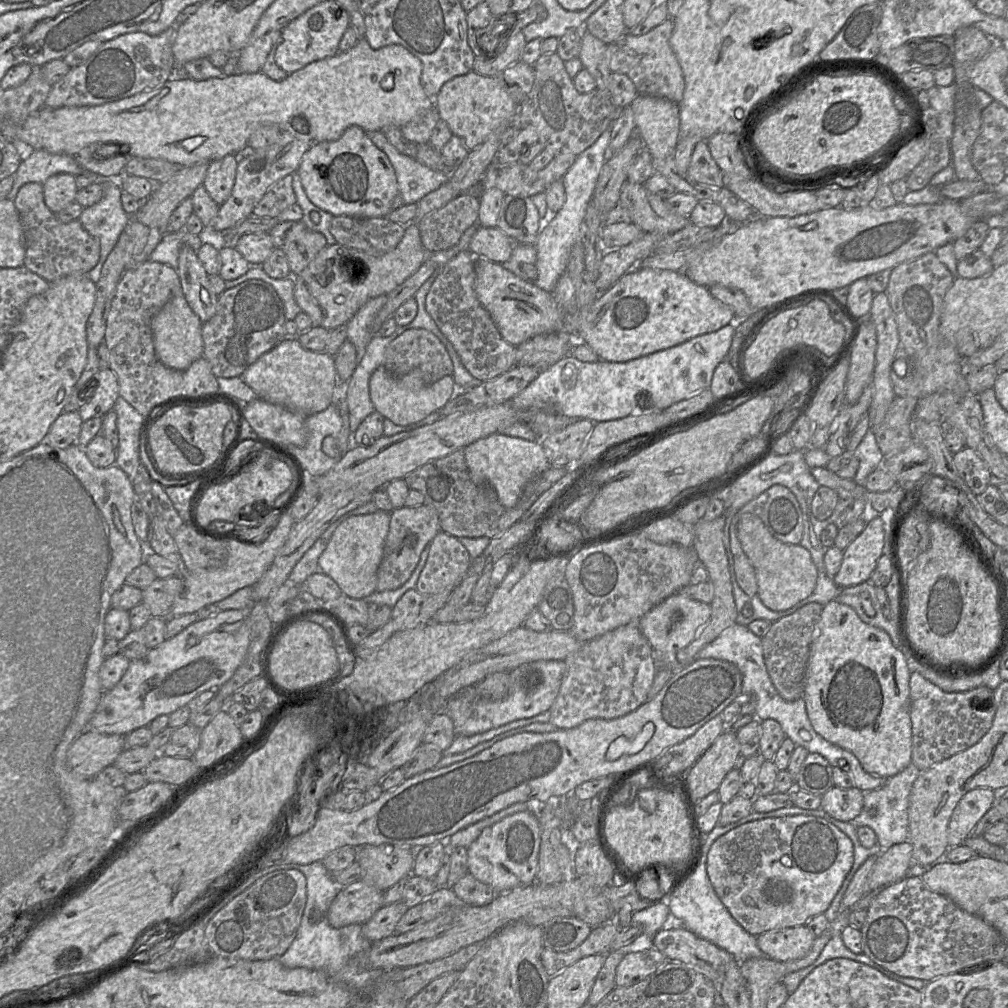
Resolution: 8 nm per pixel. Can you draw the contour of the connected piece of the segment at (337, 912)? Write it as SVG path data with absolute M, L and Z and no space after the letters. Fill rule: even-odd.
M359 880L343 887L331 902L327 919L334 928L366 923L382 906L383 892Z

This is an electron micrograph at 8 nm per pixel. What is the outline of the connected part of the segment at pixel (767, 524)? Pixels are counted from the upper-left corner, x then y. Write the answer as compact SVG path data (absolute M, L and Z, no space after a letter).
M773 485L744 505L730 525L730 549L736 581L749 596L758 594L773 611L791 608L812 594L818 571L810 552L800 545L804 518L795 495L783 485Z

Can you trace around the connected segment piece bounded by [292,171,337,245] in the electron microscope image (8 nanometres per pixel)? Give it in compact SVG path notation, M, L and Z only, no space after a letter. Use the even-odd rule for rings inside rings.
M297 171L292 173L292 178L296 204L298 204L303 211L303 217L300 222L304 223L308 229L321 233L326 238L328 245L336 244L336 240L329 231L329 225L334 216L318 208L309 200Z

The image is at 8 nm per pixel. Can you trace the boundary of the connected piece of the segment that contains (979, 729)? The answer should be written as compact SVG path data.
M913 672L909 678L910 718L912 725L912 764L920 771L975 745L991 728L998 693L987 687L957 693L945 693Z

